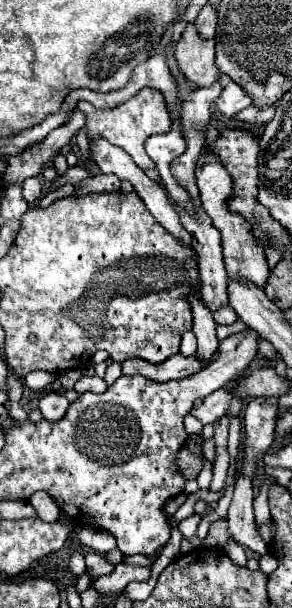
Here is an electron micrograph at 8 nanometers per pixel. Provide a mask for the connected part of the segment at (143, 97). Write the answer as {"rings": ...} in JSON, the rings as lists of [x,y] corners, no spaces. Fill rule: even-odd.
{"rings":[[[142,88],[138,94],[134,94],[130,100],[126,100],[124,104],[112,108],[112,110],[100,110],[96,106],[92,106],[90,102],[80,100],[76,104],[78,110],[82,110],[86,114],[86,130],[88,130],[88,138],[96,138],[96,136],[104,136],[110,144],[120,146],[122,150],[126,150],[132,160],[142,168],[154,168],[152,158],[144,152],[144,140],[152,134],[164,134],[170,130],[170,114],[166,110],[166,100],[162,96],[160,90],[154,88]]]}

